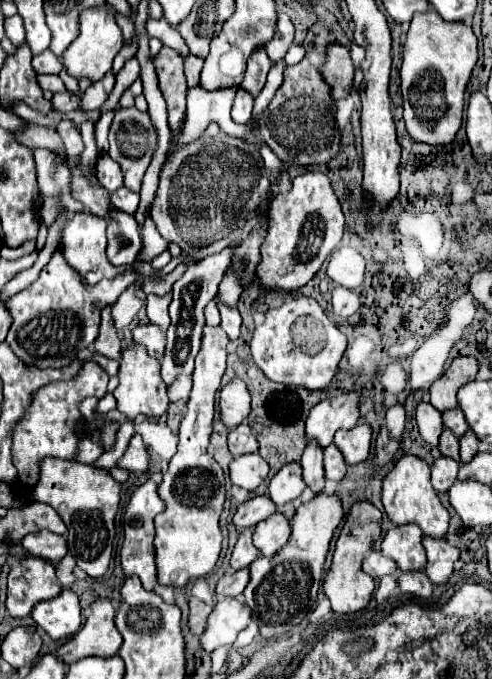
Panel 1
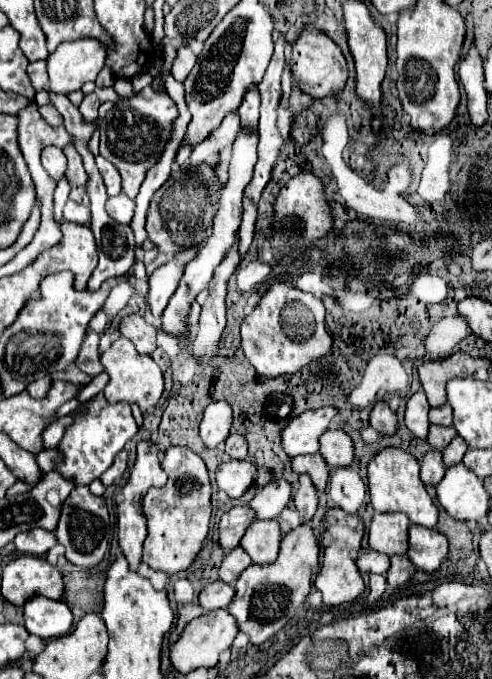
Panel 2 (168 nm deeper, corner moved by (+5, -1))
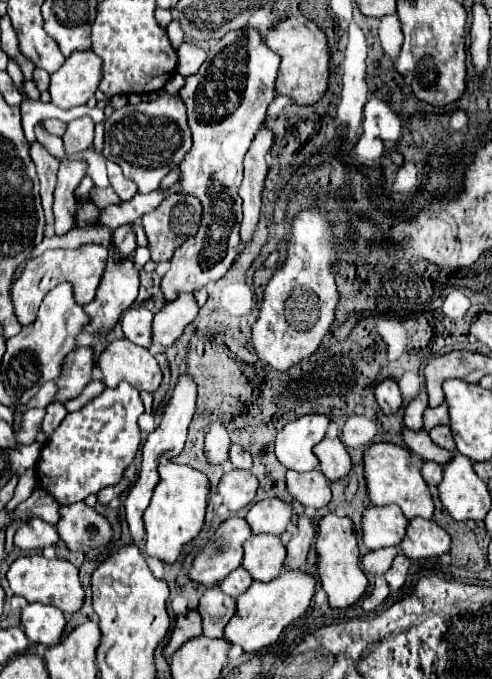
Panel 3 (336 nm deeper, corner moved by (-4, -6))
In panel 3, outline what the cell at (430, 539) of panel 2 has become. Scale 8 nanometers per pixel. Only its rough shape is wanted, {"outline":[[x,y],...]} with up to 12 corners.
{"outline":[[409,520],[399,548],[413,560],[449,552],[435,520]]}

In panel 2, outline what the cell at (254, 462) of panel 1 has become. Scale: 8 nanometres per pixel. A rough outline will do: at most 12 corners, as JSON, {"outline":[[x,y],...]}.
{"outline":[[232,459],[218,467],[222,491],[238,499],[254,483],[252,461]]}

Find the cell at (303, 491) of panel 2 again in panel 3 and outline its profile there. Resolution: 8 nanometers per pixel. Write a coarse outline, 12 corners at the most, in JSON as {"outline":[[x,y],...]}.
{"outline":[[299,518],[299,534],[287,544],[285,570],[297,570],[313,542],[313,524]]}

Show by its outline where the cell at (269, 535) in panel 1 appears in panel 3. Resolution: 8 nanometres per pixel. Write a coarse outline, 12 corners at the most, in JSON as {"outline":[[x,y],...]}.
{"outline":[[273,534],[251,536],[241,566],[253,580],[281,574],[285,546]]}

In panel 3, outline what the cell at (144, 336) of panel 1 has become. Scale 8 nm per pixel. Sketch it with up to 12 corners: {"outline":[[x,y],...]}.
{"outline":[[129,308],[125,338],[149,348],[153,312]]}

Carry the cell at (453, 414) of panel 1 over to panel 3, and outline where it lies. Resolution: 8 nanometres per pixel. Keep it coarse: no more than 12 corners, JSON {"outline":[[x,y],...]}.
{"outline":[[447,404],[423,412],[423,430],[449,424]]}

